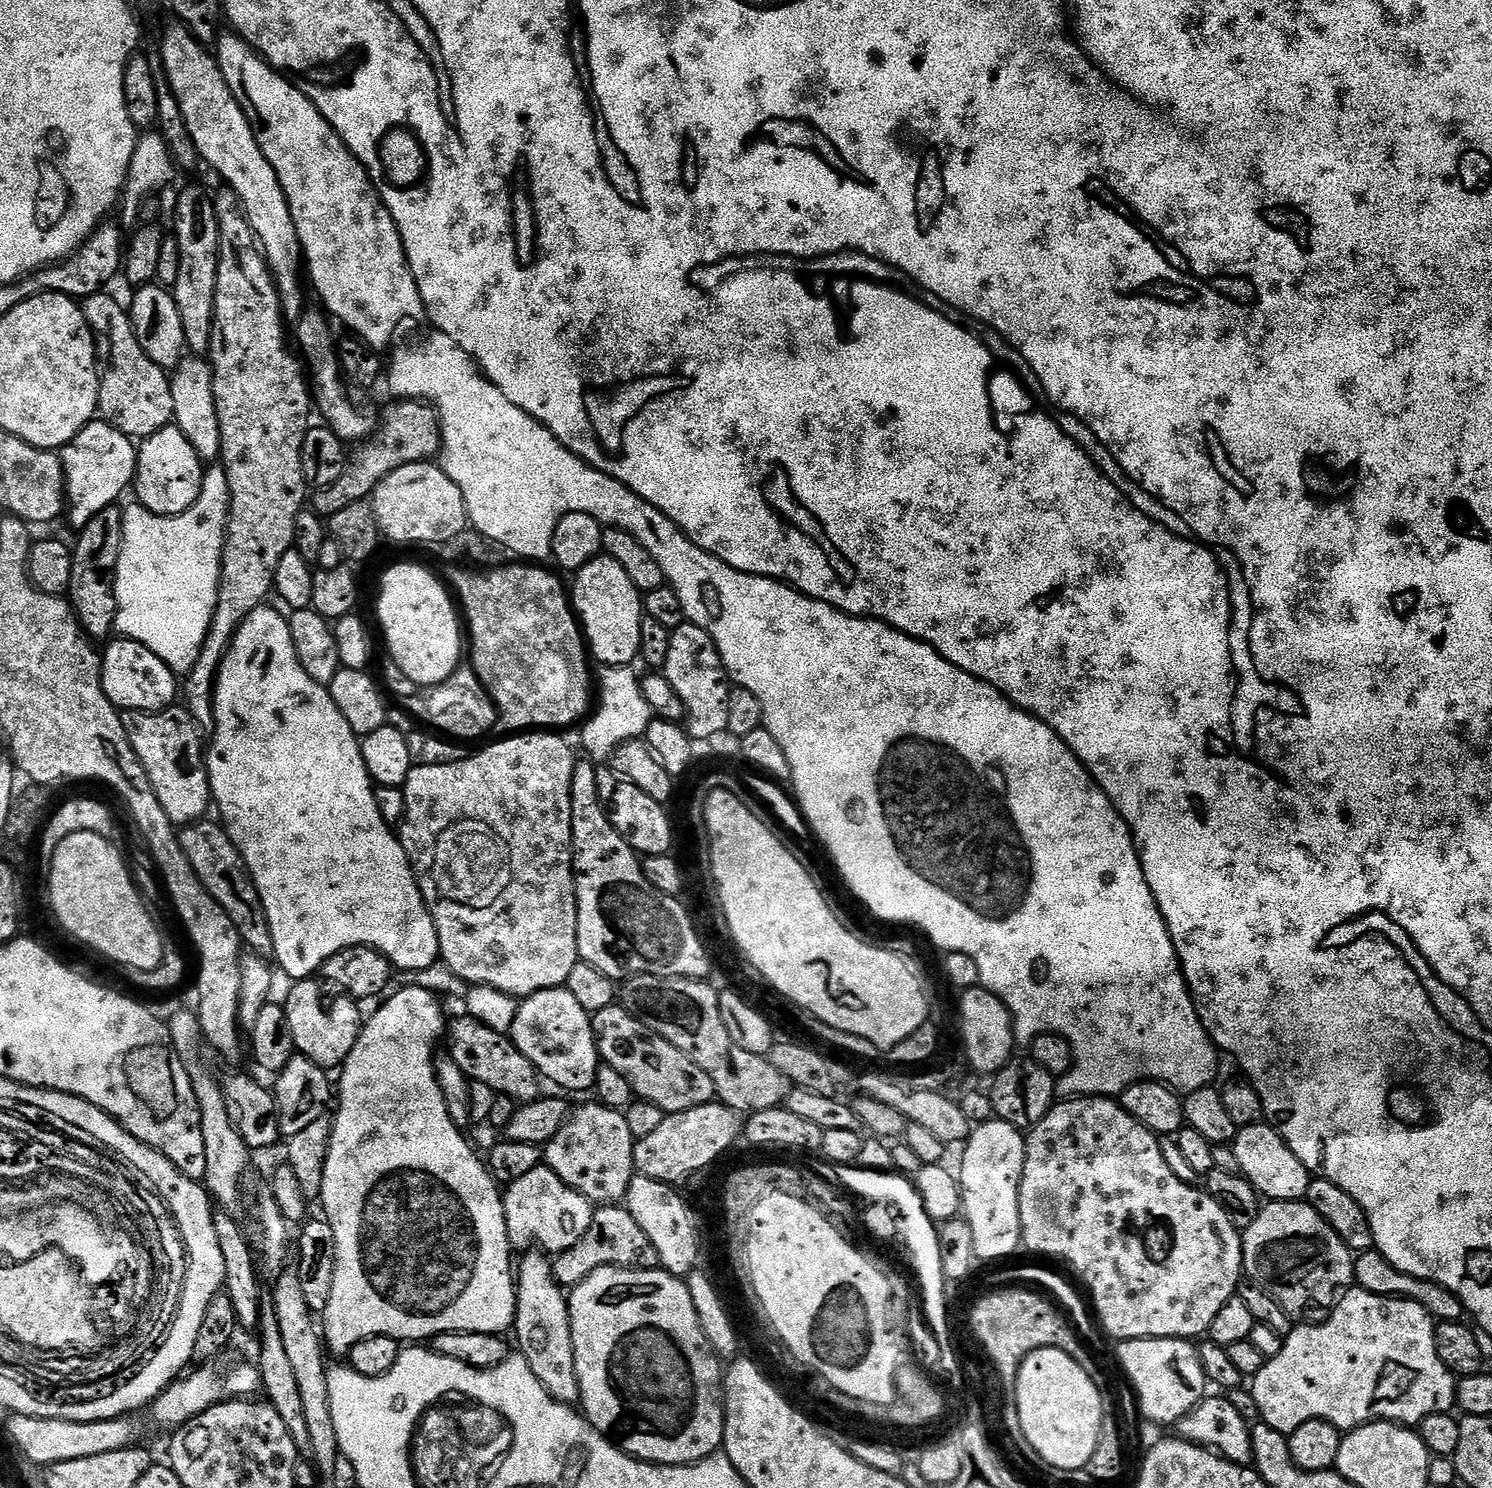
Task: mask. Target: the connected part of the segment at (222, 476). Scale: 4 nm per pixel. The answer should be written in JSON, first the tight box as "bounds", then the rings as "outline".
{"bounds":[114,466,228,674],"outline":[[[212,466],[204,473],[199,498],[180,516],[155,516],[138,502],[123,509],[124,537],[118,566],[114,573],[116,590],[116,627],[121,637],[146,646],[171,672],[187,674],[198,662],[200,647],[208,633],[218,602],[220,565],[224,562],[224,542],[228,531],[228,473],[223,467]]]}

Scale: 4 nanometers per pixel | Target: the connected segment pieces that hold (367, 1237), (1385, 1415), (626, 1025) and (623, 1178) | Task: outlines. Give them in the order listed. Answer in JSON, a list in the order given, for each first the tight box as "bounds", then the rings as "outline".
[{"bounds":[318,986,516,1354],"outline":[[[404,986],[401,989],[401,992],[394,993],[393,991],[383,1001],[385,1004],[369,1020],[367,1017],[363,1021],[358,1042],[354,1042],[354,1050],[350,1050],[350,1054],[344,1059],[338,1072],[340,1109],[337,1110],[336,1116],[334,1115],[324,1181],[318,1197],[319,1203],[324,1203],[323,1215],[328,1225],[334,1230],[336,1243],[334,1286],[330,1286],[330,1302],[322,1314],[322,1336],[329,1353],[346,1354],[362,1338],[371,1336],[393,1336],[401,1342],[428,1342],[444,1332],[504,1334],[507,1333],[507,1328],[509,1331],[513,1327],[516,1319],[514,1260],[512,1264],[511,1254],[513,1253],[510,1251],[502,1192],[496,1181],[492,1179],[487,1163],[481,1157],[480,1160],[476,1157],[475,1150],[468,1145],[468,1140],[464,1137],[467,1135],[450,1118],[450,1110],[446,1110],[446,1098],[442,1094],[436,1077],[432,1047],[442,1040],[446,1032],[444,1012],[440,1009],[441,1001],[435,992],[427,992],[411,986]]]},{"bounds":[1250,1286,1457,1434],"outline":[[[1353,1286],[1341,1295],[1336,1302],[1336,1307],[1331,1309],[1327,1316],[1328,1321],[1325,1324],[1304,1324],[1301,1328],[1300,1325],[1293,1327],[1292,1332],[1284,1337],[1284,1345],[1280,1353],[1265,1359],[1259,1374],[1251,1377],[1250,1391],[1254,1402],[1258,1402],[1260,1420],[1263,1423],[1269,1424],[1274,1430],[1285,1434],[1298,1430],[1298,1426],[1302,1426],[1311,1420],[1325,1420],[1341,1430],[1361,1428],[1362,1425],[1369,1423],[1371,1420],[1390,1420],[1405,1426],[1418,1426],[1430,1414],[1438,1414],[1439,1412],[1451,1413],[1453,1411],[1456,1403],[1457,1377],[1445,1366],[1442,1358],[1438,1358],[1438,1350],[1434,1346],[1436,1324],[1433,1317],[1428,1315],[1428,1312],[1422,1305],[1417,1304],[1414,1300],[1370,1294],[1364,1288]]]},{"bounds":[592,1006,717,1114],"outline":[[[613,1006],[595,1013],[592,1016],[592,1033],[596,1036],[599,1059],[603,1063],[614,1066],[614,1070],[618,1070],[618,1074],[622,1074],[622,1078],[626,1078],[626,1082],[630,1082],[633,1093],[639,1099],[649,1100],[651,1104],[658,1106],[666,1114],[685,1112],[694,1106],[711,1104],[717,1099],[714,1082],[710,1082],[710,1074],[698,1070],[698,1066],[694,1066],[694,1062],[690,1062],[690,1058],[686,1058],[686,1054],[682,1054],[682,1050],[678,1050],[673,1044],[666,1042],[666,1038],[662,1038],[654,1030],[650,1030],[647,1024],[641,1022],[637,1016],[632,1016],[626,1009]]]},{"bounds":[542,1102,634,1202],"outline":[[[591,1102],[569,1115],[568,1121],[554,1134],[554,1138],[542,1152],[543,1163],[562,1182],[578,1190],[593,1202],[620,1202],[627,1197],[628,1187],[634,1175],[632,1149],[634,1141],[630,1126],[626,1126],[624,1112],[607,1108],[605,1104]]]}]

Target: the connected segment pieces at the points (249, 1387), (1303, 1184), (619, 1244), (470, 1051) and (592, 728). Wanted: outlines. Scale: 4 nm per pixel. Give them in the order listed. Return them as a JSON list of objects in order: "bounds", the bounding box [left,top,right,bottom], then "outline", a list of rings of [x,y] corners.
[{"bounds":[150,1364,261,1430],"outline":[[[236,1364],[224,1373],[212,1367],[216,1366],[200,1366],[197,1367],[200,1368],[197,1372],[189,1371],[183,1378],[174,1381],[157,1400],[152,1401],[150,1413],[152,1412],[153,1422],[172,1430],[181,1424],[187,1424],[193,1416],[206,1411],[214,1404],[229,1398],[248,1398],[253,1395],[251,1392],[261,1391],[259,1367],[252,1365],[251,1368],[248,1364]]]},{"bounds":[1230,1122,1313,1201],"outline":[[[1267,1122],[1251,1124],[1239,1129],[1236,1139],[1230,1145],[1230,1151],[1237,1158],[1241,1176],[1256,1188],[1265,1201],[1304,1200],[1313,1177],[1308,1167],[1290,1150],[1290,1146],[1280,1137],[1279,1132]]]},{"bounds":[552,1206,649,1286],"outline":[[[600,1206],[592,1213],[590,1230],[570,1250],[559,1253],[552,1260],[552,1273],[555,1281],[561,1286],[575,1286],[584,1281],[588,1275],[599,1268],[632,1266],[649,1247],[646,1234],[638,1222],[628,1213],[624,1206]]]},{"bounds":[446,1016,542,1105],"outline":[[[461,1016],[461,1020],[456,1020],[453,1024],[451,1021],[446,1040],[452,1043],[450,1055],[454,1062],[458,1062],[458,1066],[462,1066],[462,1074],[466,1074],[469,1081],[477,1080],[490,1086],[490,1090],[515,1101],[517,1105],[541,1099],[542,1077],[535,1066],[517,1050],[514,1041],[505,1033],[490,1030],[490,1026],[482,1026],[473,1016]]]},{"bounds":[580,666,654,762],"outline":[[[604,666],[599,669],[600,672],[600,709],[596,713],[593,711],[588,719],[583,721],[584,729],[580,732],[580,740],[584,743],[585,748],[592,756],[591,759],[596,762],[607,761],[619,744],[626,740],[634,740],[643,737],[648,731],[649,724],[652,723],[654,717],[650,706],[646,702],[646,698],[642,698],[642,690],[640,689],[640,676],[632,673],[633,670],[628,666]]]}]

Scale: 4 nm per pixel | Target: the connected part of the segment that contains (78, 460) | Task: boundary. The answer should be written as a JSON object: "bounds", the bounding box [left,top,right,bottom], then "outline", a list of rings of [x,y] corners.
{"bounds":[58,418,137,529],"outline":[[[99,418],[93,419],[69,444],[59,449],[58,455],[64,463],[66,516],[72,519],[73,529],[85,528],[99,512],[113,507],[127,488],[129,491],[136,478],[137,451],[133,437],[122,434]]]}

